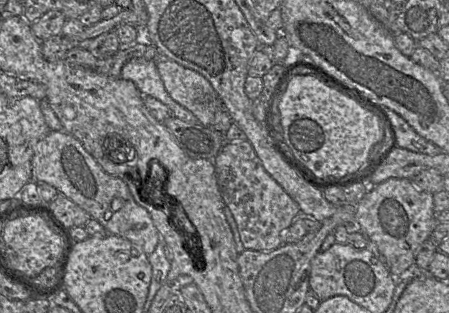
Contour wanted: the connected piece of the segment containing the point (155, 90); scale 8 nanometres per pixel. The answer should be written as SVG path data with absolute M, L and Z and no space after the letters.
M135 58L126 63L120 77L132 81L143 95L152 96L169 107L172 116L188 122L199 122L188 109L174 101L165 89L156 60Z

